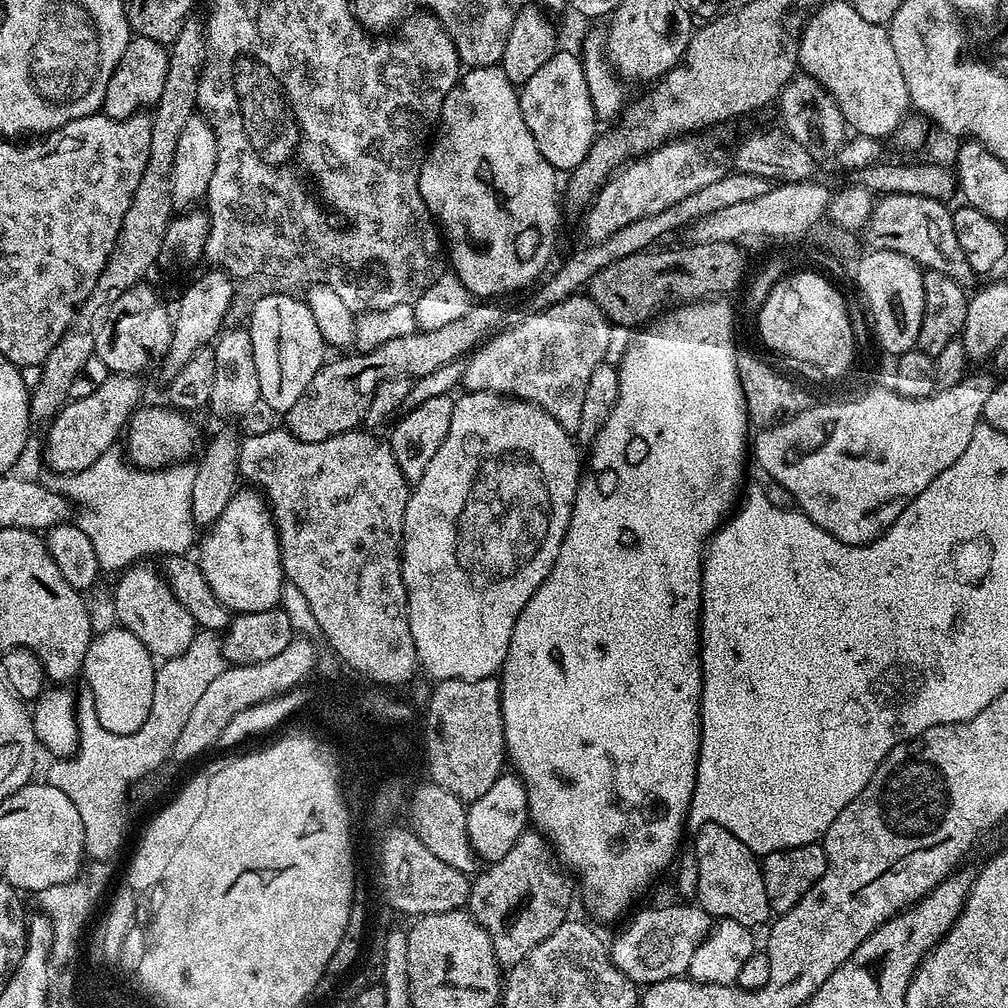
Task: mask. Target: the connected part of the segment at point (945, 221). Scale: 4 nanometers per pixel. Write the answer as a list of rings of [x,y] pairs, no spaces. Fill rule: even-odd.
[[[918,194],[881,195],[873,203],[872,212],[862,229],[863,236],[869,249],[885,248],[906,254],[906,258],[919,264],[921,269],[946,274],[946,278],[954,278],[959,284],[968,286],[974,279],[972,267],[966,262],[966,254],[962,254],[962,246],[958,246],[958,238],[954,235],[949,205],[943,200]]]

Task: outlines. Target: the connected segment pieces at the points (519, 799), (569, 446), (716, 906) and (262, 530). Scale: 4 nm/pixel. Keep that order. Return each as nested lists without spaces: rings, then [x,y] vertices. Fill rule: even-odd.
[[[502,774],[482,794],[482,798],[471,801],[467,805],[466,816],[466,834],[469,835],[470,846],[473,853],[485,865],[498,862],[500,858],[509,853],[510,848],[514,846],[530,824],[528,814],[528,795],[524,789],[524,782],[515,774]]]
[[[465,391],[463,395],[455,397],[450,414],[450,430],[446,430],[446,438],[442,446],[438,446],[438,454],[430,458],[426,474],[422,474],[420,481],[411,489],[404,515],[404,542],[400,557],[402,578],[408,591],[408,621],[416,647],[416,659],[419,667],[423,671],[425,668],[436,682],[481,680],[487,676],[496,676],[504,667],[514,622],[518,622],[518,614],[522,614],[526,602],[534,598],[534,590],[538,590],[538,586],[546,582],[558,558],[558,550],[570,526],[570,514],[582,475],[582,452],[580,456],[579,450],[576,449],[577,441],[566,430],[562,430],[562,426],[558,426],[558,422],[554,422],[554,418],[550,418],[546,410],[525,400],[500,396],[496,392]]]
[[[708,820],[696,831],[696,861],[698,862],[698,890],[695,903],[705,908],[708,915],[722,920],[733,920],[742,926],[756,930],[759,924],[767,925],[773,915],[766,898],[764,869],[757,853],[751,852],[726,826]]]
[[[241,487],[205,532],[208,533],[205,536],[203,533],[198,544],[198,563],[217,598],[236,614],[277,607],[286,577],[280,561],[276,525],[263,495]]]

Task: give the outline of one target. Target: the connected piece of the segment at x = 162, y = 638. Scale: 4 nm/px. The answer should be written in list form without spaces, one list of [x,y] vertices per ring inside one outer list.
[[[136,562],[119,573],[120,581],[116,584],[116,616],[120,619],[117,620],[119,627],[134,634],[135,638],[138,638],[146,646],[146,650],[152,653],[153,657],[181,656],[190,646],[192,639],[196,637],[198,625],[194,622],[194,618],[190,618],[190,610],[186,610],[186,606],[182,606],[182,602],[178,602],[168,581],[157,569],[155,572],[148,564],[151,563]]]

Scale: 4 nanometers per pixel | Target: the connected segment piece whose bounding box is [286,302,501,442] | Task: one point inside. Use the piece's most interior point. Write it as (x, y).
(338, 397)

